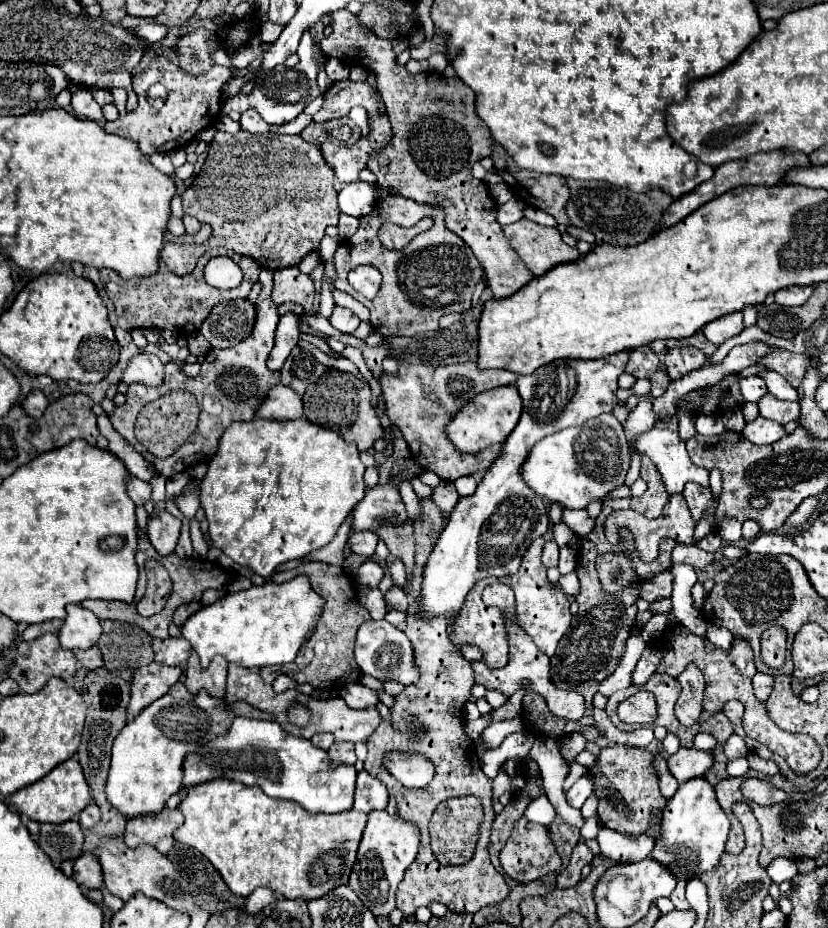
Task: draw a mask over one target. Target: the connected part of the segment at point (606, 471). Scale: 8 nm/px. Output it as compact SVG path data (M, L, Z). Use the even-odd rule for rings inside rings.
M602 413L596 419L590 419L578 427L570 427L564 431L558 431L534 445L534 449L528 453L526 461L522 463L522 479L530 489L534 489L536 495L546 497L554 503L560 503L566 509L586 509L590 501L604 499L614 487L624 483L624 477L630 467L630 447L626 443L622 425L612 413Z

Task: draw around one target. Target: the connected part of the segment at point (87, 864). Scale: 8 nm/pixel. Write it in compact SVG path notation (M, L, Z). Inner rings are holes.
M90 853L80 855L80 857L74 861L74 875L72 875L72 879L74 879L78 885L86 887L86 889L98 889L98 887L104 883L98 859L96 859L94 855L90 855Z

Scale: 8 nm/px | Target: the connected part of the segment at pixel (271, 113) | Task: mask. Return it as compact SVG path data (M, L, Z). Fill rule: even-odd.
M306 31L306 35L302 35L302 39L300 39L298 57L300 57L300 63L296 67L278 65L278 67L258 75L256 87L250 95L224 97L222 99L222 113L230 113L230 111L244 113L246 109L256 109L262 115L262 119L270 125L284 125L284 123L296 119L308 103L312 103L316 97L322 95L322 91L318 89L318 83L316 83L316 75L318 75L318 69L320 69L322 63L316 61L316 57L314 57L310 31Z

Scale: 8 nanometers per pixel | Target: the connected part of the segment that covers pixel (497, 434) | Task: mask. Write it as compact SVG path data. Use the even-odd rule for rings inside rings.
M516 385L482 391L448 423L448 437L460 451L478 453L494 443L504 443L506 437L518 425L520 413L522 413L522 399L518 395Z

